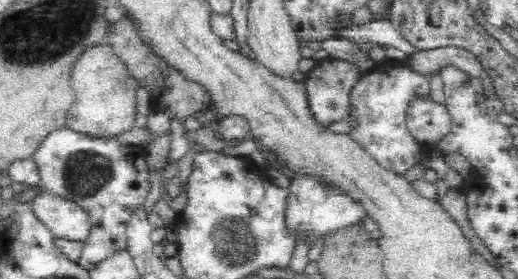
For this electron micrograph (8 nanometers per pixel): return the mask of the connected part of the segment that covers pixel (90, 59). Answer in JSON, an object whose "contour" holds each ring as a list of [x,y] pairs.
{"contour":[[[103,43],[88,48],[84,56],[74,64],[71,76],[71,86],[76,98],[68,109],[66,127],[96,138],[114,138],[135,127],[139,86],[109,45]]]}

